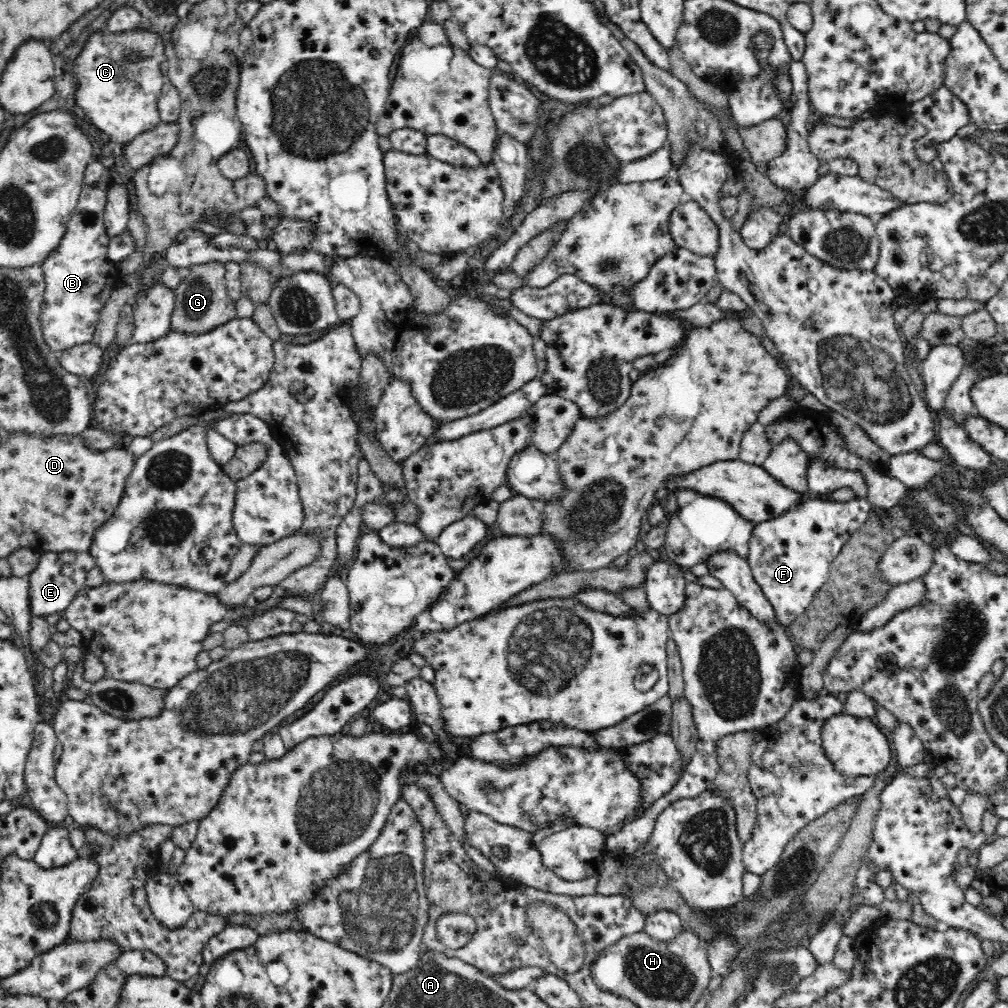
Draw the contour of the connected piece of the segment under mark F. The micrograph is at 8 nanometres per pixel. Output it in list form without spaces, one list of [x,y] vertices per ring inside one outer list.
[[[856,497],[848,502],[827,498],[803,500],[782,516],[756,524],[747,563],[783,626],[786,627],[810,606],[815,592],[829,580],[832,560],[852,532],[866,522],[873,508],[867,498]]]

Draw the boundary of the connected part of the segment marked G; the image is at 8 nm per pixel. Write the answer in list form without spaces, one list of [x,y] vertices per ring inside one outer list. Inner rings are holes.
[[[204,262],[192,264],[188,267],[189,273],[182,277],[180,284],[174,288],[175,307],[172,313],[171,330],[202,334],[234,319],[234,304],[228,297],[225,278],[225,265],[220,262]]]

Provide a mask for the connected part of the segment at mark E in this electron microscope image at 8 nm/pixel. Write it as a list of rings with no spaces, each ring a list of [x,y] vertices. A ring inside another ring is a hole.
[[[64,551],[61,553],[45,552],[40,557],[38,568],[28,577],[30,582],[30,609],[33,616],[44,616],[54,613],[62,613],[68,609],[68,606],[80,596],[86,588],[86,577],[90,570],[95,568],[92,555],[86,552]],[[70,562],[74,566],[74,574],[66,578],[62,574],[62,566]]]

